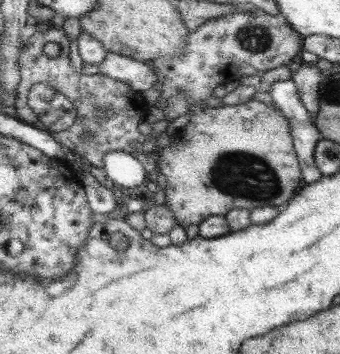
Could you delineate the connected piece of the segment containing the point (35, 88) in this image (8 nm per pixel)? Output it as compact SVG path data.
M42 82L32 84L28 88L26 103L38 120L52 132L67 130L76 119L71 101Z

